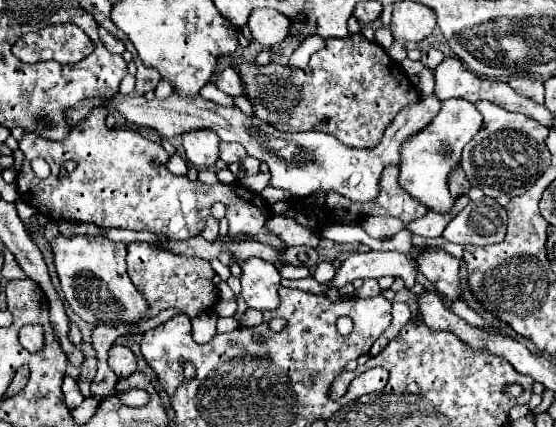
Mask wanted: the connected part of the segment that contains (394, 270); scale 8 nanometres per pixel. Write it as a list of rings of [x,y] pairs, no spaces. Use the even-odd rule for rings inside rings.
[[[413,246],[409,254],[403,252],[355,252],[351,254],[341,270],[335,274],[331,284],[335,288],[343,288],[345,284],[353,282],[355,278],[383,278],[393,276],[403,280],[405,287],[410,290],[416,283],[417,258],[419,252],[423,252],[421,246]]]

